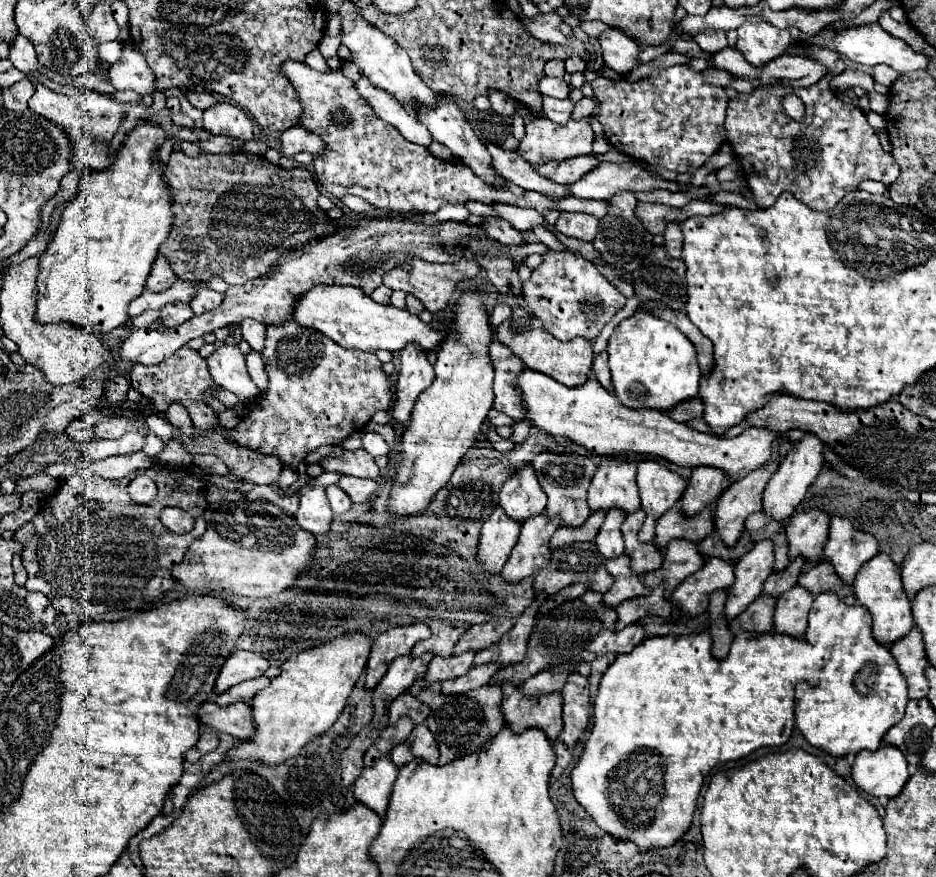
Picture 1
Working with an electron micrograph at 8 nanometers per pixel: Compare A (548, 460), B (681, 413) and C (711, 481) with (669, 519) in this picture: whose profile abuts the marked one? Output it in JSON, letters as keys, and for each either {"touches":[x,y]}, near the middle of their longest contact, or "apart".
{"A":"apart","B":"apart","C":{"touches":[694,515]}}

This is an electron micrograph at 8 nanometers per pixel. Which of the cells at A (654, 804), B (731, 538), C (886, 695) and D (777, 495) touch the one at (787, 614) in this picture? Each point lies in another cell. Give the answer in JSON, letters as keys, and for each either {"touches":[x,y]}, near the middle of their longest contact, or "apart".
{"A":{"touches":[784,634]},"B":"apart","C":{"touches":[809,612]},"D":"apart"}

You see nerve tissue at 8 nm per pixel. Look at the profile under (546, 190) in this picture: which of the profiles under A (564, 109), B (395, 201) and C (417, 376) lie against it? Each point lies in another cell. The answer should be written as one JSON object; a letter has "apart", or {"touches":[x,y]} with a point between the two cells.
{"A":"apart","B":{"touches":[548,197]},"C":"apart"}

